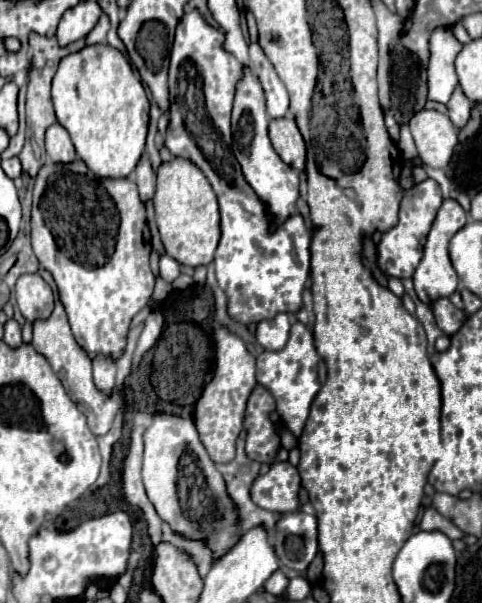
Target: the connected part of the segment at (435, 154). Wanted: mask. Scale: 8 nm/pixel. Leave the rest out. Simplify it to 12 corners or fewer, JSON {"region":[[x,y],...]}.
{"region":[[436,110],[408,126],[422,164],[446,168],[458,130]]}

